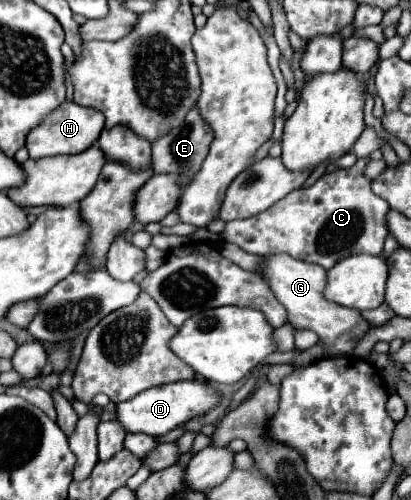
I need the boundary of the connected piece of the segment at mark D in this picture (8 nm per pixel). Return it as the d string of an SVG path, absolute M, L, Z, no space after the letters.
M197 378L171 382L159 388L149 388L127 402L121 402L117 406L117 420L121 422L125 432L145 432L149 436L161 436L189 422L191 418L207 414L219 404L219 398L221 394L209 382L201 382Z

